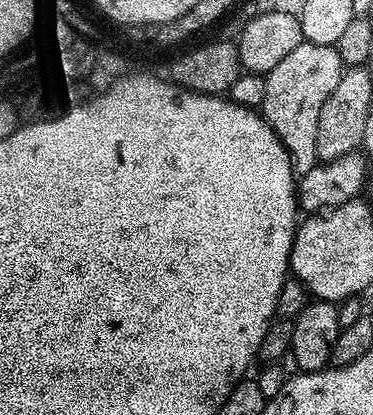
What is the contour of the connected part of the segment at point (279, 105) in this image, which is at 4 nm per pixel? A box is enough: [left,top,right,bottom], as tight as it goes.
[262,42,346,173]

